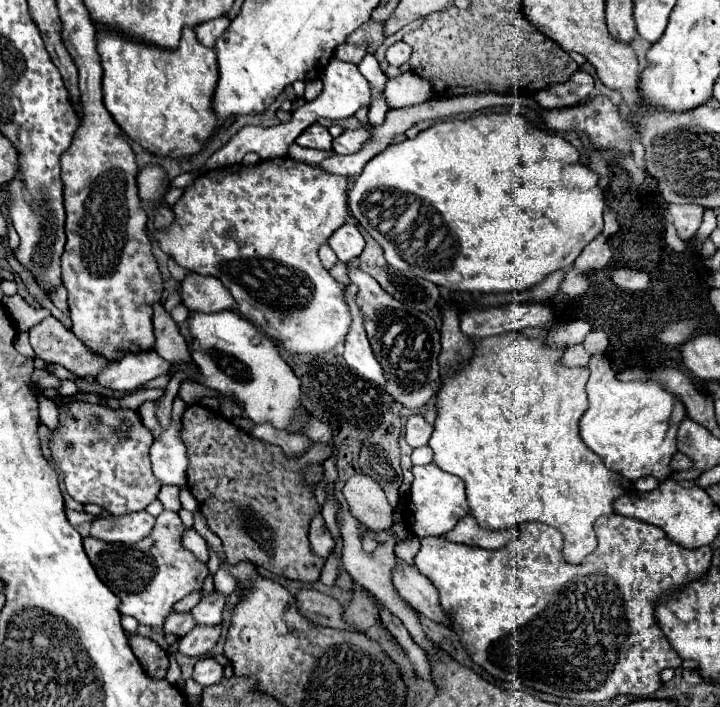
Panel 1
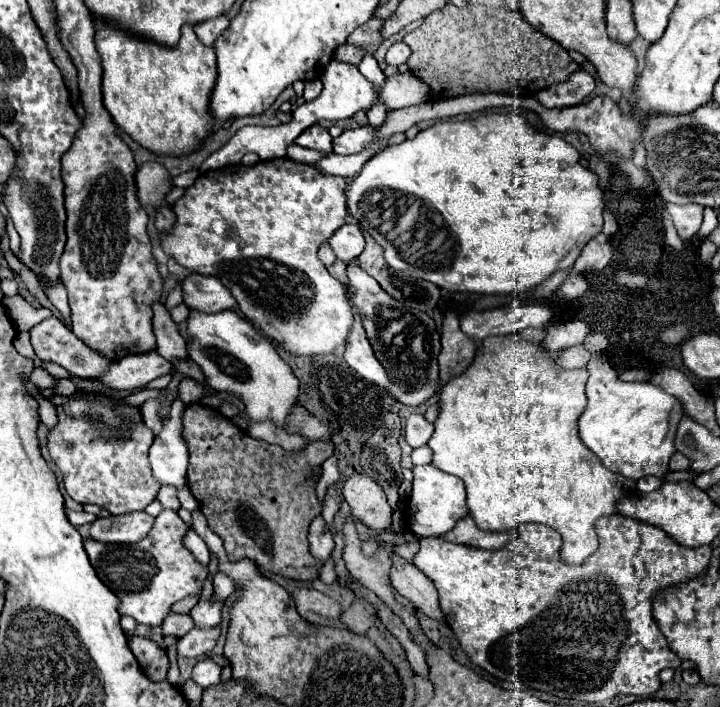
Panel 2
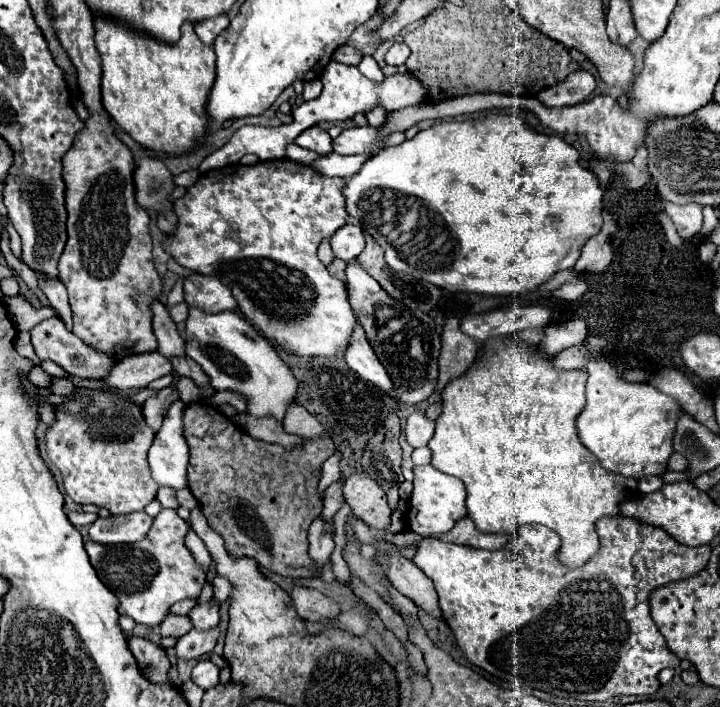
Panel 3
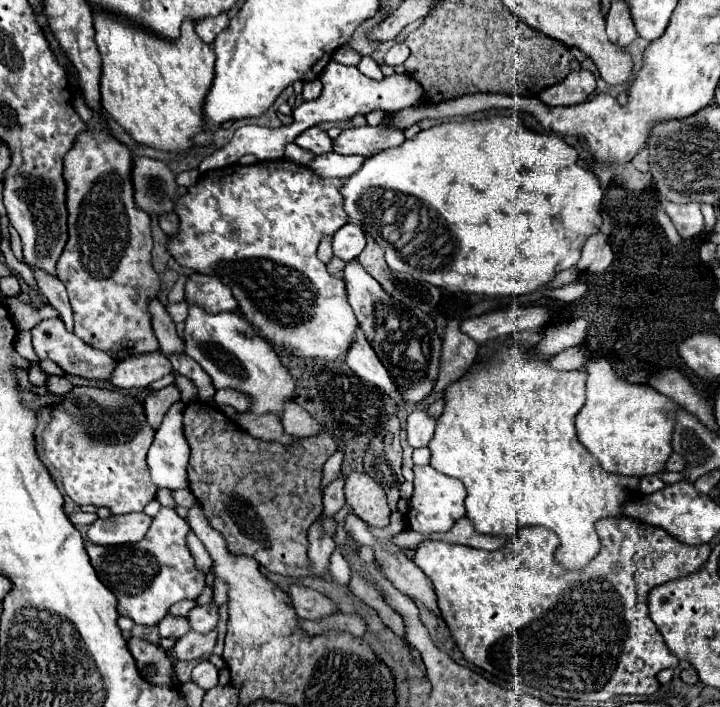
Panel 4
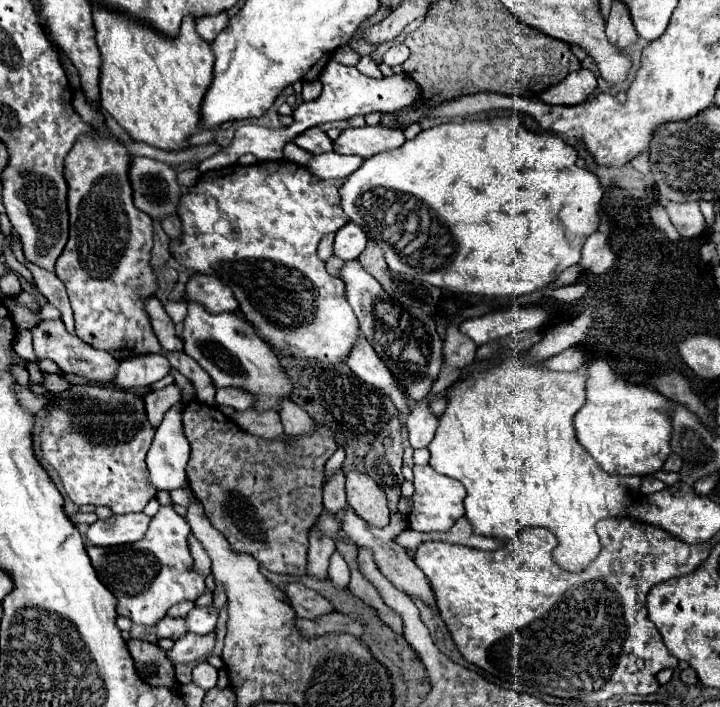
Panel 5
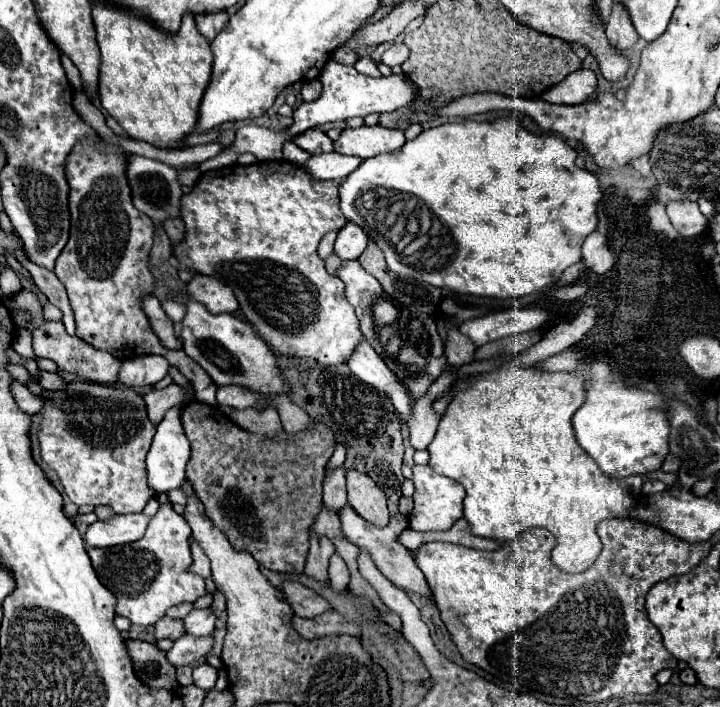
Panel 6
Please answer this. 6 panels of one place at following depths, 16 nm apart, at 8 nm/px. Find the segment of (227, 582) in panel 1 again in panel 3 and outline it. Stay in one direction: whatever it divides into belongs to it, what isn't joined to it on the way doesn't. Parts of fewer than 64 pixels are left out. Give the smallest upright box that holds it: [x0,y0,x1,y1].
[214,576,228,604]

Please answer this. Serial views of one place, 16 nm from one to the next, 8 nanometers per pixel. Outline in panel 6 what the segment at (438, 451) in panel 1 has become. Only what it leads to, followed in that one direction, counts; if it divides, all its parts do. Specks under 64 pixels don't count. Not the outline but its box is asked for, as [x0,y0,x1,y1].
[428,359,676,574]

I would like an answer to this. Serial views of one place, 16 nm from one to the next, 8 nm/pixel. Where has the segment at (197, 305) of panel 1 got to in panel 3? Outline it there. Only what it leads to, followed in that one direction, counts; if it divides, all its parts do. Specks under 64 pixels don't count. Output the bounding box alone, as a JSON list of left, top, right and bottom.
[184,274,236,314]

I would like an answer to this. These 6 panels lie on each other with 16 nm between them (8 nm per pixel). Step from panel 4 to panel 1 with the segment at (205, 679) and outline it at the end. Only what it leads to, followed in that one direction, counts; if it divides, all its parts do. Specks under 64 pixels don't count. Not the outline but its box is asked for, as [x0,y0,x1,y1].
[192,658,222,686]

